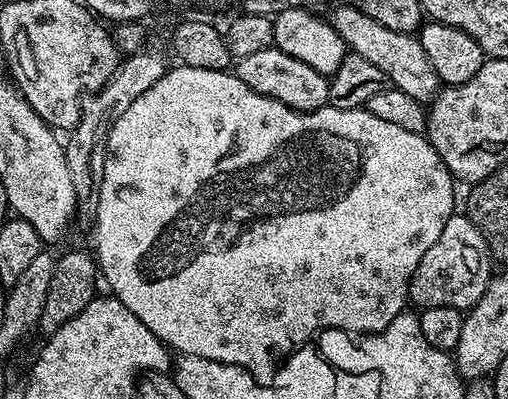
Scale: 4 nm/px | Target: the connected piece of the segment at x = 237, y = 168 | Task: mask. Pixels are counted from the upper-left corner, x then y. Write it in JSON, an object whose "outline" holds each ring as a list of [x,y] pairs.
{"outline":[[[181,64],[175,65],[175,67],[175,70],[174,67],[167,69],[166,74],[160,76],[160,80],[156,80],[156,84],[152,84],[152,88],[148,88],[148,92],[140,92],[140,96],[136,96],[136,100],[132,100],[132,104],[128,104],[124,116],[120,116],[116,120],[116,124],[112,124],[110,135],[106,137],[104,176],[100,188],[96,191],[98,223],[94,226],[94,242],[98,245],[98,250],[96,249],[98,268],[104,282],[110,285],[109,293],[113,297],[119,298],[124,304],[124,308],[128,308],[128,312],[132,312],[132,316],[139,318],[160,341],[166,343],[171,351],[177,352],[179,355],[200,356],[204,360],[212,360],[213,362],[230,363],[233,366],[250,366],[251,373],[259,374],[262,377],[268,376],[274,358],[278,358],[283,350],[291,350],[291,346],[295,346],[295,342],[302,342],[302,338],[306,338],[306,334],[310,334],[310,330],[314,330],[314,326],[354,326],[354,330],[378,330],[378,326],[386,326],[386,322],[390,322],[390,318],[394,318],[394,310],[398,310],[398,306],[408,306],[410,281],[420,264],[420,260],[424,260],[424,252],[428,252],[428,248],[432,248],[432,244],[436,244],[440,232],[444,232],[444,224],[448,224],[448,220],[456,212],[456,206],[454,206],[456,179],[432,148],[430,139],[421,134],[404,132],[404,128],[396,128],[396,124],[387,124],[384,120],[380,120],[380,116],[372,116],[365,108],[341,110],[327,104],[318,110],[301,114],[299,110],[293,110],[280,104],[280,100],[272,100],[268,96],[260,96],[260,92],[252,92],[252,88],[248,88],[248,84],[241,82],[237,73],[192,68]]]}

